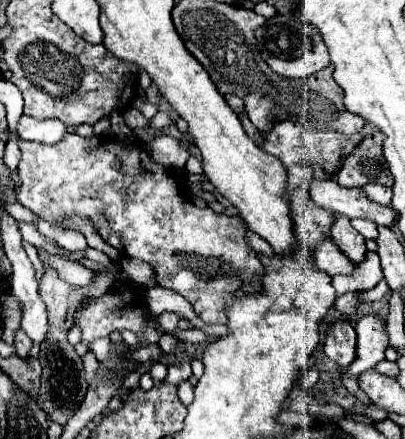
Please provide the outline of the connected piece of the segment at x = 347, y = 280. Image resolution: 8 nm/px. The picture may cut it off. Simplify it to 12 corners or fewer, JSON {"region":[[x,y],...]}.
{"region":[[378,254],[366,260],[352,274],[336,275],[336,294],[370,290],[382,280]]}

